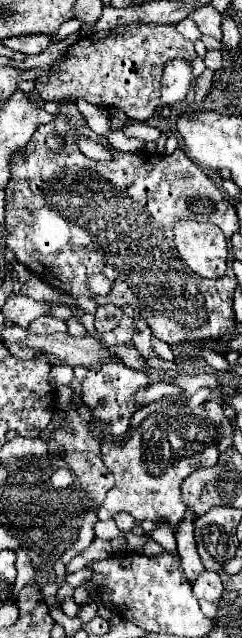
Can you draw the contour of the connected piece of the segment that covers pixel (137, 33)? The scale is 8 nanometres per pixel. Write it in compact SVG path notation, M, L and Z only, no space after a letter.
M130 24L80 38L68 48L64 60L54 68L54 74L38 76L34 90L38 102L56 102L66 96L84 98L98 108L116 108L128 114L130 120L146 122L160 106L160 76L164 66L178 58L194 64L196 50L174 24Z

